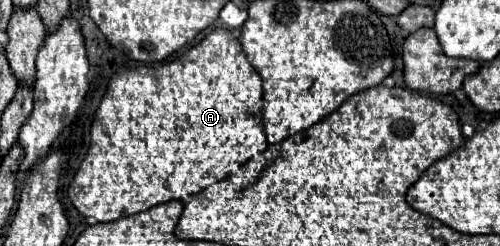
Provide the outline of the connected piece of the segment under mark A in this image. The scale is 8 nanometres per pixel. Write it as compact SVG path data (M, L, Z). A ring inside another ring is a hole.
M215 29L183 57L159 67L121 69L111 77L91 125L89 151L67 195L83 217L95 217L101 223L115 221L159 203L191 201L201 191L209 191L211 183L231 174L241 175L243 163L261 153L264 157L267 145L261 115L261 77L247 61L237 37L229 29Z

